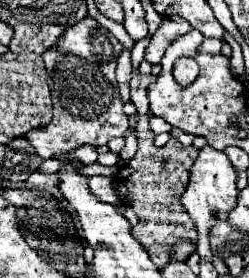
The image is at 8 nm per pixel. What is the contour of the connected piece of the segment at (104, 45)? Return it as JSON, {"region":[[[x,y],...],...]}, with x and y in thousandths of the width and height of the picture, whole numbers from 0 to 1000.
{"region":[[[337,61],[321,83],[273,97],[209,162],[209,176],[169,198],[209,335],[217,421],[185,464],[96,486],[169,572],[201,572],[241,550],[289,550],[329,522],[402,529],[458,493],[506,486],[522,435],[490,399],[498,371],[482,363],[458,270],[482,191],[490,162],[474,140],[369,61]]]}

